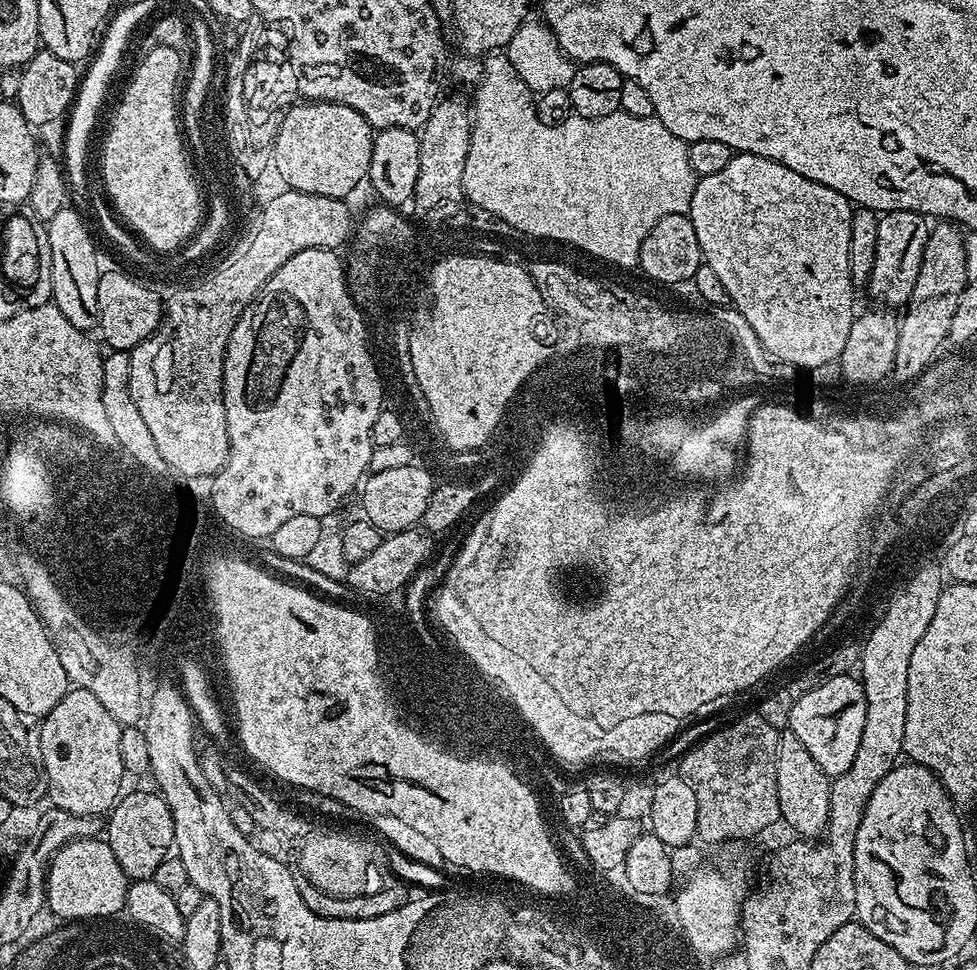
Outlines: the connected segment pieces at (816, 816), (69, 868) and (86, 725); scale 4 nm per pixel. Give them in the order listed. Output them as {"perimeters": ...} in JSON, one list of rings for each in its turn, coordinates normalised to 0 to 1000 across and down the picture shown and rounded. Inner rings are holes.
{"perimeters":[[[[802,753],[797,758],[795,814],[801,848],[807,848],[820,863],[838,863],[847,852],[852,804],[841,794],[841,790],[837,790],[837,786],[833,786],[829,773],[825,773],[825,769],[821,769],[821,765],[817,765],[813,756]]],[[[110,865],[74,867],[59,876],[49,893],[47,936],[66,951],[115,946],[118,940],[127,940],[132,910]]],[[[75,708],[40,746],[39,788],[49,805],[47,821],[52,832],[99,843],[114,837],[125,820],[123,807],[129,803],[129,797],[125,777],[121,777],[125,747],[113,740],[113,732],[96,715]]]]}

